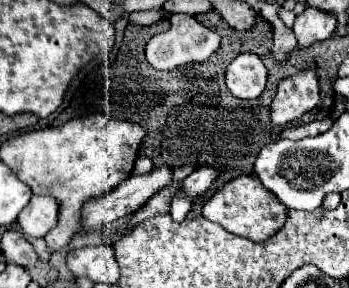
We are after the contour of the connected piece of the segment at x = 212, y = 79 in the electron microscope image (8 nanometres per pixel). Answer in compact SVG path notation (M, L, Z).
M160 20L152 26L128 24L116 60L112 64L104 64L104 56L100 54L88 62L70 82L60 108L52 116L40 120L32 130L62 126L72 118L90 116L96 112L104 112L116 120L142 124L146 130L142 140L142 156L148 156L154 166L214 166L220 170L220 176L212 184L214 192L220 184L234 176L252 174L252 164L260 148L270 144L270 140L276 142L280 138L282 128L276 128L276 124L272 126L270 120L270 102L274 96L270 86L254 100L238 100L230 94L224 82L226 66L240 52L254 52L264 64L280 64L272 60L272 26L268 20L258 20L248 32L236 32L228 24L226 28L220 26L218 34L222 36L222 42L210 60L184 66L182 72L158 72L148 64L144 48L154 34L166 30L166 20Z

